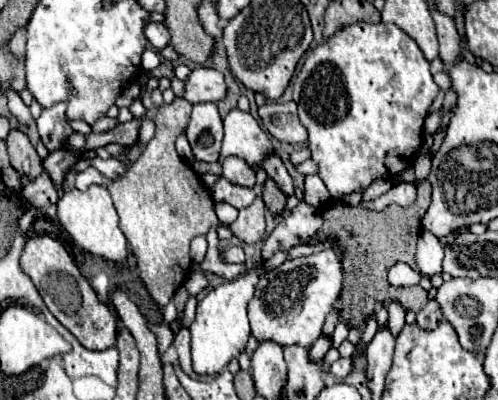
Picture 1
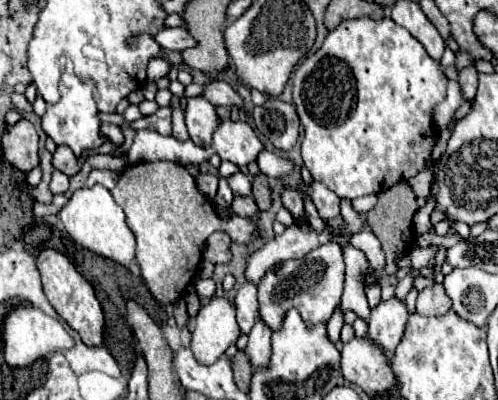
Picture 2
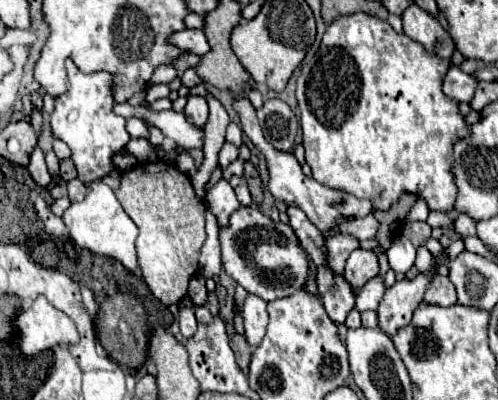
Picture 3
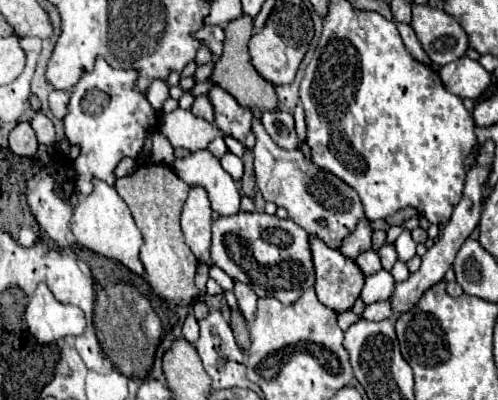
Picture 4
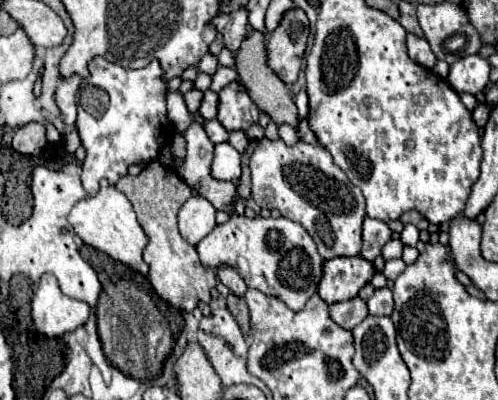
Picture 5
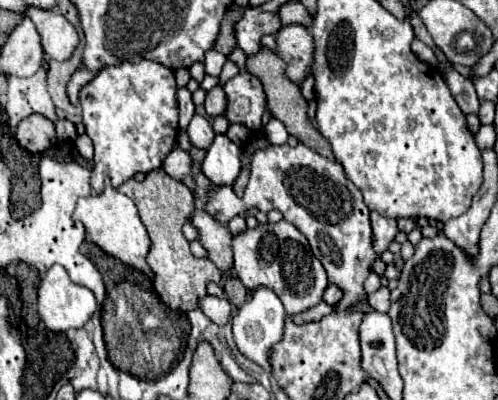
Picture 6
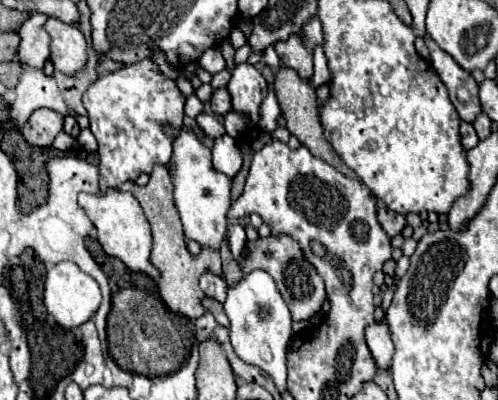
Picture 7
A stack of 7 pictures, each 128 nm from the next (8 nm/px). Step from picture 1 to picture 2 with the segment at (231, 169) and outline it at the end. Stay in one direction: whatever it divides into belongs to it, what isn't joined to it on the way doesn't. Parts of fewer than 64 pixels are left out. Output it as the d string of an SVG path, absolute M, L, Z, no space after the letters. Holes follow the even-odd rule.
M240 170L232 176L228 176L228 186L232 188L234 196L250 196L252 194L252 178L248 174L242 174Z

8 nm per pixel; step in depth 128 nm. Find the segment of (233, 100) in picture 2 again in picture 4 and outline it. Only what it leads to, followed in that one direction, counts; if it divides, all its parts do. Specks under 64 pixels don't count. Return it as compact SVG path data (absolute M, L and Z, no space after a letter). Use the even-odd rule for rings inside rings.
M252 118L252 132L256 134L254 168L256 186L266 202L274 202L288 210L288 216L306 232L316 234L330 248L338 248L346 234L350 234L360 218L364 218L364 204L354 188L326 170L320 170L312 160L306 160L302 150L284 150L266 134L262 122Z

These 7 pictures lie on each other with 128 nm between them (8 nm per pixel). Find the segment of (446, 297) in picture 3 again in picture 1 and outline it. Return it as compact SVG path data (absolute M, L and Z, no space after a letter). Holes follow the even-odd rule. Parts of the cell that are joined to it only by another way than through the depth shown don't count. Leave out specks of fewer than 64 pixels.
M430 300L418 314L418 326L422 330L434 330L440 324L440 320L442 320L442 314L436 300Z

